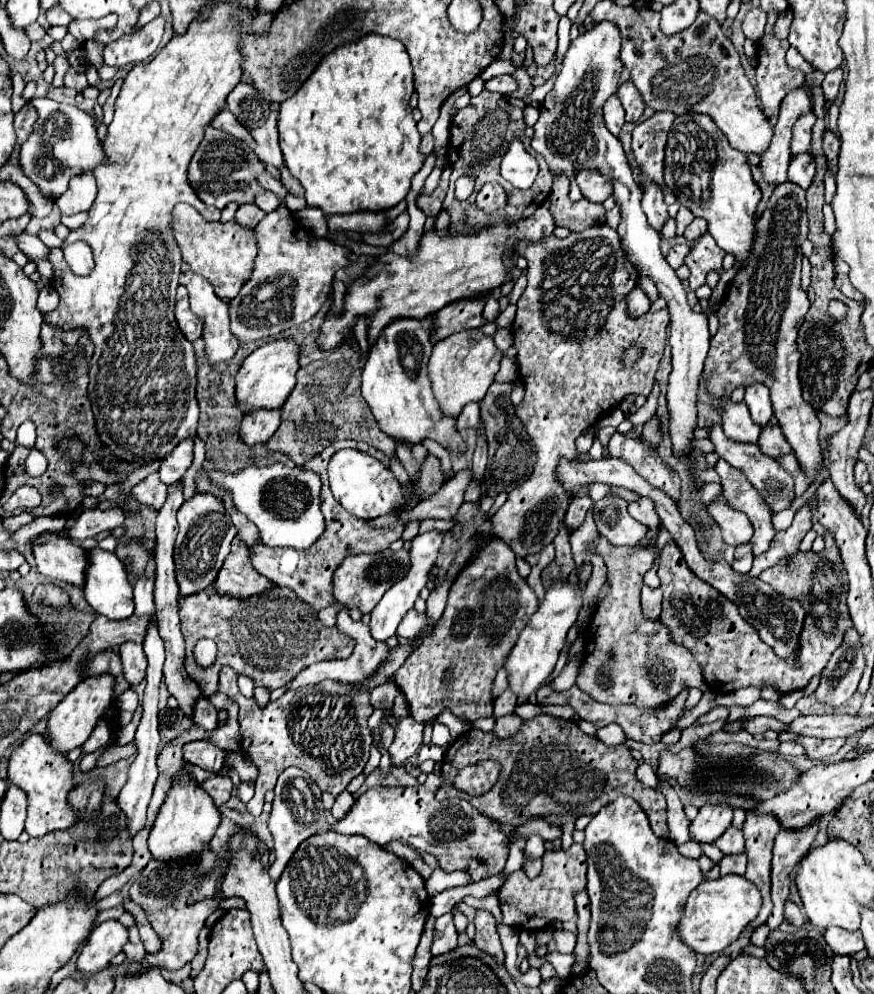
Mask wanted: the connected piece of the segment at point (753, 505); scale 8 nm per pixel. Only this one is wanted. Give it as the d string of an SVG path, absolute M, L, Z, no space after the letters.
M720 460L714 468L720 474L724 500L730 504L730 508L744 512L748 516L748 520L752 520L754 528L754 535L751 538L753 556L764 554L776 534L774 526L772 526L770 508L766 506L764 498L752 488L752 484L748 484L742 470L732 468L726 460Z

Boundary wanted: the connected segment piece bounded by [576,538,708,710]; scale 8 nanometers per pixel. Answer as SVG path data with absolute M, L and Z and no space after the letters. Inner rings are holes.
M598 538L598 552L604 556L608 566L610 594L598 604L586 632L586 656L580 666L576 686L604 704L636 704L642 708L662 708L670 704L684 688L706 690L708 684L702 676L702 666L694 660L686 646L672 640L670 630L660 620L650 620L640 608L640 588L644 574L654 566L656 552L640 548L614 548ZM612 652L612 658L610 658ZM602 666L608 668L612 688L602 690L596 684L594 672Z

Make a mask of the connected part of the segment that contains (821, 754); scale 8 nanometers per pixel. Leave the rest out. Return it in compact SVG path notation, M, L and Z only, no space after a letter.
M798 738L798 742L806 746L806 754L814 760L832 756L846 744L846 740L820 740L820 738Z

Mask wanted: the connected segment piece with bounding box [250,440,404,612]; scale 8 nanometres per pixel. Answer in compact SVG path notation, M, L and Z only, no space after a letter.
M340 440L340 442L334 442L332 446L324 448L318 456L314 456L314 460L310 460L304 468L306 470L312 470L320 476L322 480L322 492L320 492L320 510L326 518L326 530L324 534L306 550L294 550L294 548L270 548L270 546L264 546L264 544L254 544L250 548L250 562L254 566L256 572L260 572L262 576L266 576L272 584L276 586L286 586L286 588L292 588L300 600L306 600L316 612L336 604L334 600L334 582L332 582L332 576L336 572L336 568L342 564L342 560L350 554L370 554L370 552L384 552L394 540L398 540L404 532L404 524L402 522L396 522L396 524L390 524L390 526L384 526L384 528L372 528L366 520L346 512L332 496L330 490L328 476L326 476L326 466L328 466L330 458L334 452L342 450L342 448L356 448L364 454L370 454L374 456L376 460L380 460L386 468L390 468L390 458L382 452L378 452L376 448L370 448L366 442L356 442L356 440Z

